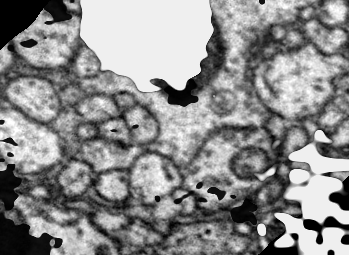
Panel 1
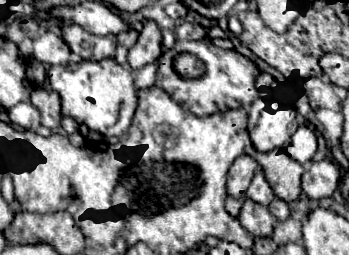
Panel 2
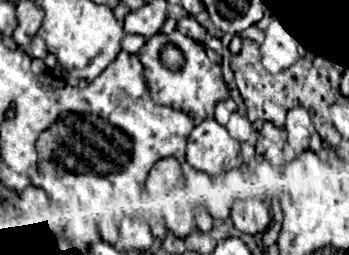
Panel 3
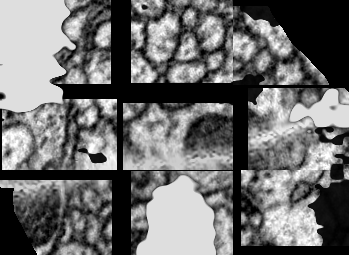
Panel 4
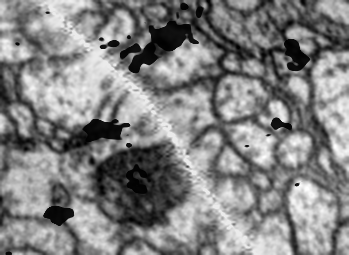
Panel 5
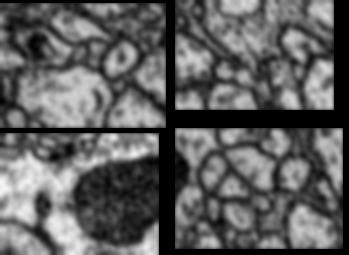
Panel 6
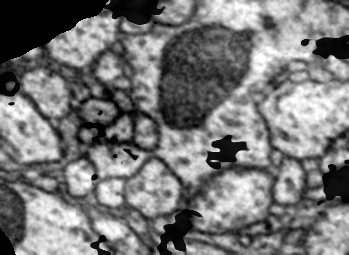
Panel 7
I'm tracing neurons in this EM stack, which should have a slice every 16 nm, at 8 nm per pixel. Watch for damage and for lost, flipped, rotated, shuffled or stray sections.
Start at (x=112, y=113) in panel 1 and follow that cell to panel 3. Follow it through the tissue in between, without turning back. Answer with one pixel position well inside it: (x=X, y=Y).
(x=178, y=216)

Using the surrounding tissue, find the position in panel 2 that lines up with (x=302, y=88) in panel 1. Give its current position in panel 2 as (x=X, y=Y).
(x=98, y=88)

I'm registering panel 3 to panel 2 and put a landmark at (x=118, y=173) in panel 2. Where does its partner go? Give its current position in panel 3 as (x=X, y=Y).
(x=61, y=115)

